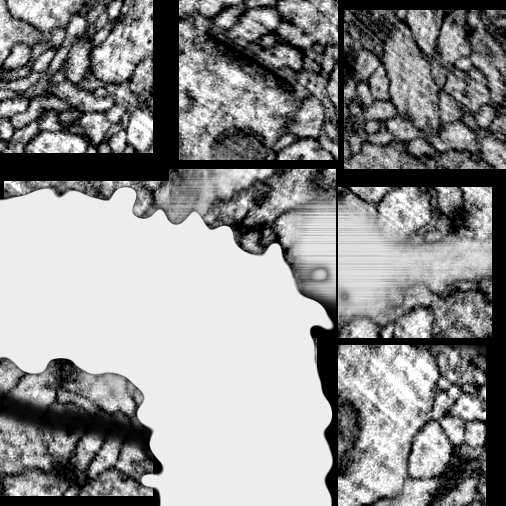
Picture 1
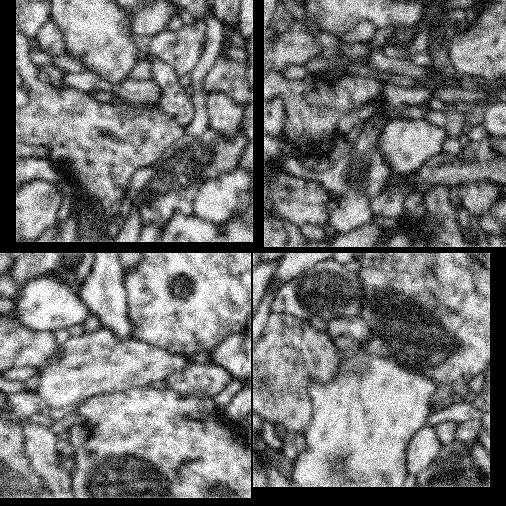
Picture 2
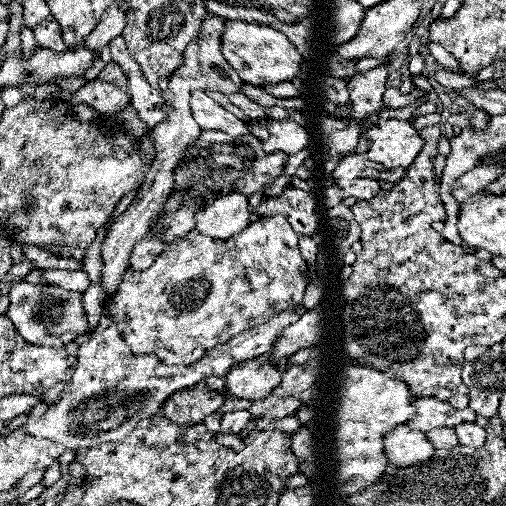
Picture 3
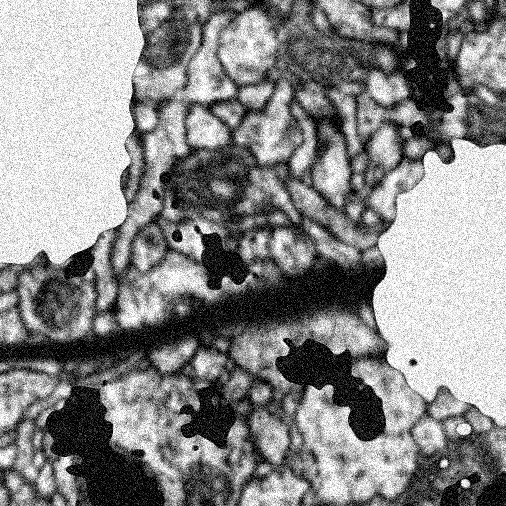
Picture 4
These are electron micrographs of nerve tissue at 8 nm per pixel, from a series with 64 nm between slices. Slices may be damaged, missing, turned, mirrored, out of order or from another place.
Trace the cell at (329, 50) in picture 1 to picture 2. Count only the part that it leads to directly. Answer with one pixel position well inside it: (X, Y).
(291, 449)

